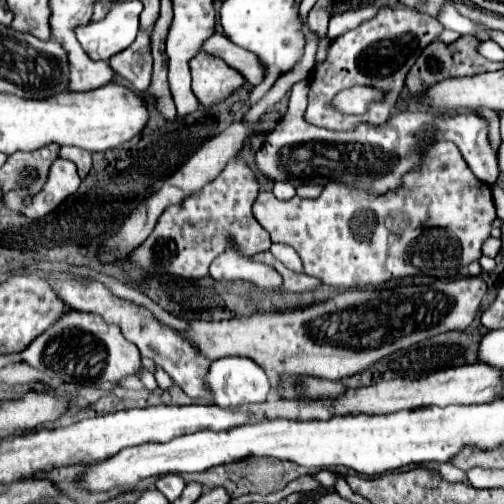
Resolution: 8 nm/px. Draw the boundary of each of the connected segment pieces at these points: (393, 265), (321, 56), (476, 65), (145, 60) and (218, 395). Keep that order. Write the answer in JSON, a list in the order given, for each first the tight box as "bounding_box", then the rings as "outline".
[{"bounding_box":[253,142,497,288],"outline":[[[433,142],[423,154],[423,164],[419,166],[419,170],[415,170],[415,172],[411,172],[403,178],[403,188],[391,190],[383,196],[371,196],[369,192],[363,192],[359,188],[347,188],[343,184],[327,184],[325,190],[321,192],[321,196],[315,198],[315,200],[303,200],[299,196],[295,196],[291,200],[277,200],[271,192],[259,192],[257,200],[253,202],[253,214],[255,214],[255,220],[269,232],[271,242],[289,244],[291,248],[295,248],[295,252],[299,254],[299,258],[303,262],[305,274],[319,278],[323,284],[337,286],[337,288],[365,288],[365,286],[377,288],[377,286],[381,286],[389,280],[405,278],[405,276],[433,276],[433,278],[453,280],[453,278],[459,276],[459,272],[463,268],[467,268],[471,262],[481,258],[481,246],[489,238],[491,228],[493,228],[493,220],[497,218],[491,188],[487,184],[483,184],[479,178],[475,178],[475,174],[467,168],[467,162],[463,160],[461,152],[455,150],[455,144],[451,144],[451,142]]]},{"bounding_box":[307,8,329,64],"outline":[[[313,8],[307,16],[307,26],[309,30],[317,36],[317,54],[315,54],[315,64],[323,62],[327,56],[325,48],[325,30],[329,22],[329,8]]]},{"bounding_box":[407,34,503,92],"outline":[[[471,34],[467,36],[459,36],[455,42],[451,44],[443,44],[439,40],[431,42],[419,56],[419,60],[413,64],[411,72],[407,74],[407,88],[409,92],[421,92],[423,88],[429,88],[431,84],[435,82],[441,82],[445,78],[451,78],[451,76],[467,76],[467,74],[479,74],[479,72],[489,72],[489,70],[499,70],[503,66],[503,62],[491,62],[487,58],[483,58],[477,48],[479,48],[479,40]]]},{"bounding_box":[111,30,151,92],"outline":[[[139,30],[133,46],[111,56],[111,68],[131,82],[137,92],[147,92],[151,84],[151,34],[149,30]]]},{"bounding_box":[205,358,269,406],"outline":[[[219,358],[213,360],[205,376],[205,386],[217,406],[239,406],[255,400],[267,400],[269,380],[249,358]]]}]

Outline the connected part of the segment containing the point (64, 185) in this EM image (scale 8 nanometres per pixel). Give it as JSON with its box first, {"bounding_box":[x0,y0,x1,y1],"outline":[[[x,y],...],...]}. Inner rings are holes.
{"bounding_box":[23,158,81,220],"outline":[[[57,158],[49,170],[49,180],[43,192],[35,196],[35,200],[23,210],[23,214],[33,220],[51,214],[65,198],[77,192],[79,184],[81,184],[81,178],[77,176],[75,164],[71,160]]]}

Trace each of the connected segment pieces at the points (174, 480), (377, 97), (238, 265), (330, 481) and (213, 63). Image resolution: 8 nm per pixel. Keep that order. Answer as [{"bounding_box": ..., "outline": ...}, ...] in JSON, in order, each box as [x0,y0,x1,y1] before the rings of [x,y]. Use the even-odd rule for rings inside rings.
[{"bounding_box":[155,474,185,502],"outline":[[[165,474],[163,478],[157,480],[155,486],[157,486],[159,492],[163,492],[167,496],[169,502],[173,502],[173,500],[177,500],[181,496],[181,492],[185,488],[185,482],[183,482],[183,478],[179,474]]]},{"bounding_box":[331,86,385,116],"outline":[[[353,86],[353,88],[347,88],[347,90],[341,90],[331,106],[337,108],[337,112],[341,114],[355,114],[355,116],[361,116],[369,110],[371,104],[375,102],[383,102],[385,94],[377,88],[371,88],[371,86]]]},{"bounding_box":[209,246,283,290],"outline":[[[229,246],[211,262],[209,274],[213,280],[247,282],[263,290],[277,290],[283,282],[281,274],[275,268],[239,254],[233,246]]]},{"bounding_box":[313,470,345,486],"outline":[[[319,470],[317,474],[313,474],[313,478],[317,478],[323,486],[335,486],[335,482],[337,482],[339,476],[345,478],[345,474],[337,474],[333,470]]]},{"bounding_box":[191,52,245,106],"outline":[[[199,52],[191,58],[191,76],[193,76],[193,92],[197,100],[205,106],[211,106],[233,90],[245,84],[241,72],[227,66],[221,58],[211,56],[207,52]]]}]

